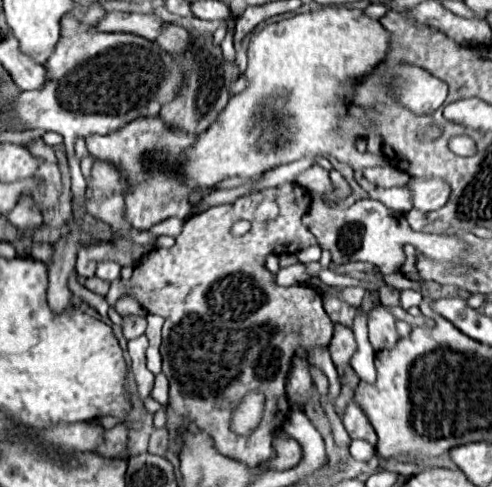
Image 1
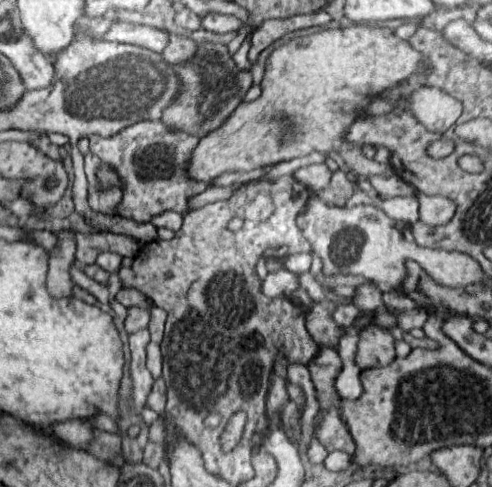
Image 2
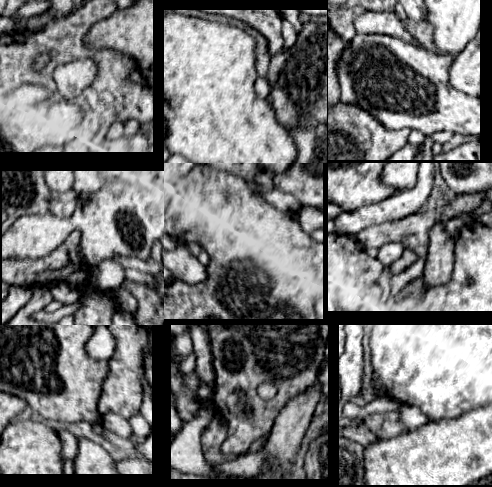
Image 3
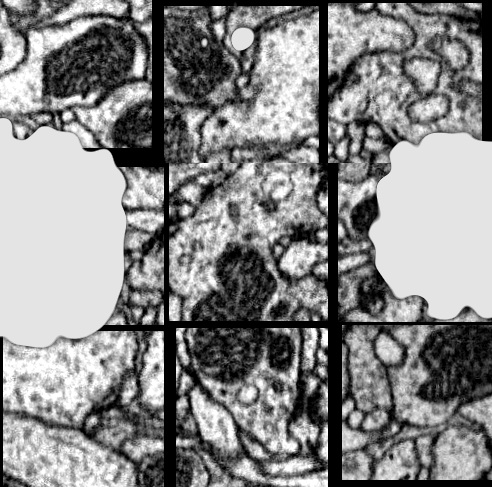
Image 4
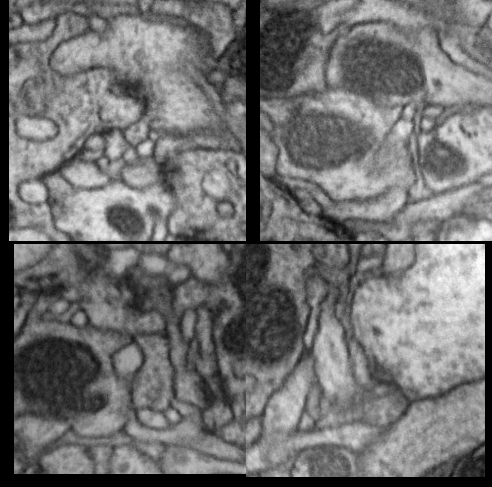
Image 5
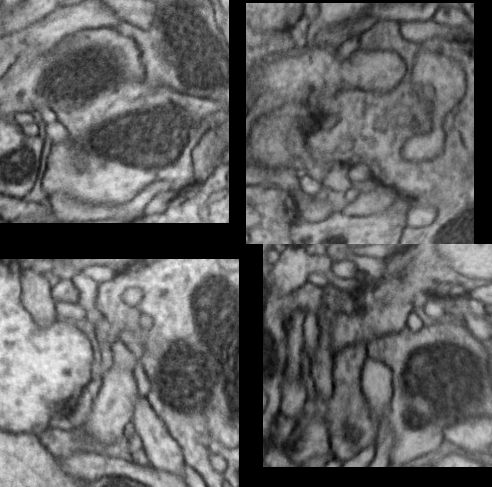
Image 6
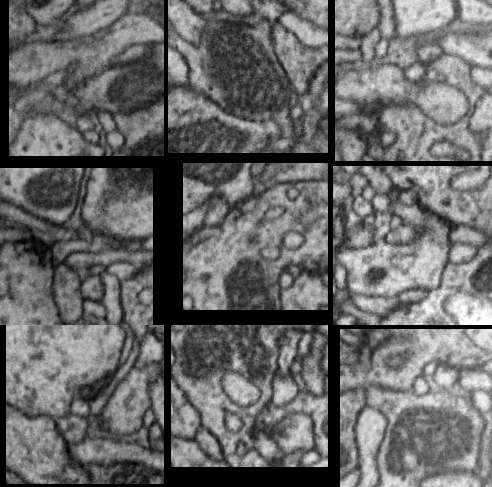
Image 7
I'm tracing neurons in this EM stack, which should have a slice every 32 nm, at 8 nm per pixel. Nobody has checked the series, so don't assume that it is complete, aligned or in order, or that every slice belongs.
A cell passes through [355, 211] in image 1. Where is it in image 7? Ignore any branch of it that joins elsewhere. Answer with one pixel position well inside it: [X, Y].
[386, 270]

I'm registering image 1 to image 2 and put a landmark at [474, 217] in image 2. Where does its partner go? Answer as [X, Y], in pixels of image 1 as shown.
[467, 200]

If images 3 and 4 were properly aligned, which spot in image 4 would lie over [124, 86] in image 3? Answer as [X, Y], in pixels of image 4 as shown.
[367, 86]

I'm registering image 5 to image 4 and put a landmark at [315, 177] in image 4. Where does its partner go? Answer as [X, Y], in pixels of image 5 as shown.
[177, 176]

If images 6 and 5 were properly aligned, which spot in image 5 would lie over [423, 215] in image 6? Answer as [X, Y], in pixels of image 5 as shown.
[30, 191]

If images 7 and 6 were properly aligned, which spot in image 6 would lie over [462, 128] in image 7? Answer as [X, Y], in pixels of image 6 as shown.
[403, 92]

